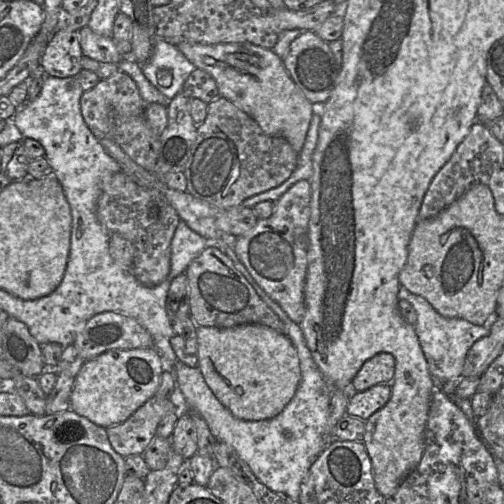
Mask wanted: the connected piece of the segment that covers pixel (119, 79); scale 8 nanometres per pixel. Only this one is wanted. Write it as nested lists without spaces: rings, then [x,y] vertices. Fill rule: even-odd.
[[[120,70],[109,78],[100,79],[94,88],[83,92],[80,106],[85,123],[99,141],[103,139],[114,141],[115,128],[130,118],[144,115],[146,107],[136,83]]]

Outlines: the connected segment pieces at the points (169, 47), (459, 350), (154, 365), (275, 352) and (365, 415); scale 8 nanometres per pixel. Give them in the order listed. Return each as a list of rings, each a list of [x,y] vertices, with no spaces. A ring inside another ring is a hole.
[[[159,37],[150,59],[142,68],[148,81],[169,100],[182,92],[186,79],[197,69],[175,45]],[[160,70],[171,71],[170,86],[164,87],[158,83],[157,74]]]
[[[400,285],[398,291],[398,298],[399,300],[407,300],[417,313],[414,329],[431,376],[436,381],[441,382],[462,378],[462,370],[468,351],[477,340],[489,334],[491,321],[487,321],[480,326],[472,324],[465,319],[444,317],[424,297],[410,292],[402,285]]]
[[[154,347],[106,351],[82,365],[75,377],[70,409],[103,428],[121,424],[155,395],[164,369]]]
[[[243,324],[229,328],[198,326],[196,336],[197,367],[215,397],[234,417],[245,421],[271,419],[293,398],[301,379],[301,372],[297,351],[287,336],[259,324]]]
[[[390,381],[377,384],[362,392],[353,389],[352,396],[348,400],[346,414],[366,421],[387,404],[391,394]]]

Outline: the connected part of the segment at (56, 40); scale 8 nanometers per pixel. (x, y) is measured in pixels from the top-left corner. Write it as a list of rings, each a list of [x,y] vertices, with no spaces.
[[[59,27],[42,54],[41,68],[47,76],[77,77],[82,70],[82,56],[78,31]]]

